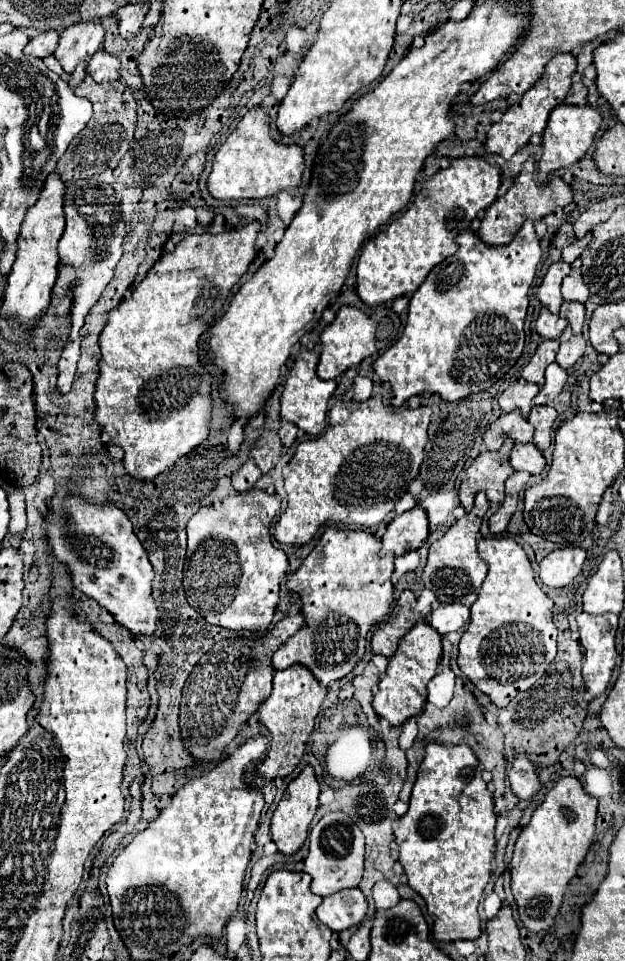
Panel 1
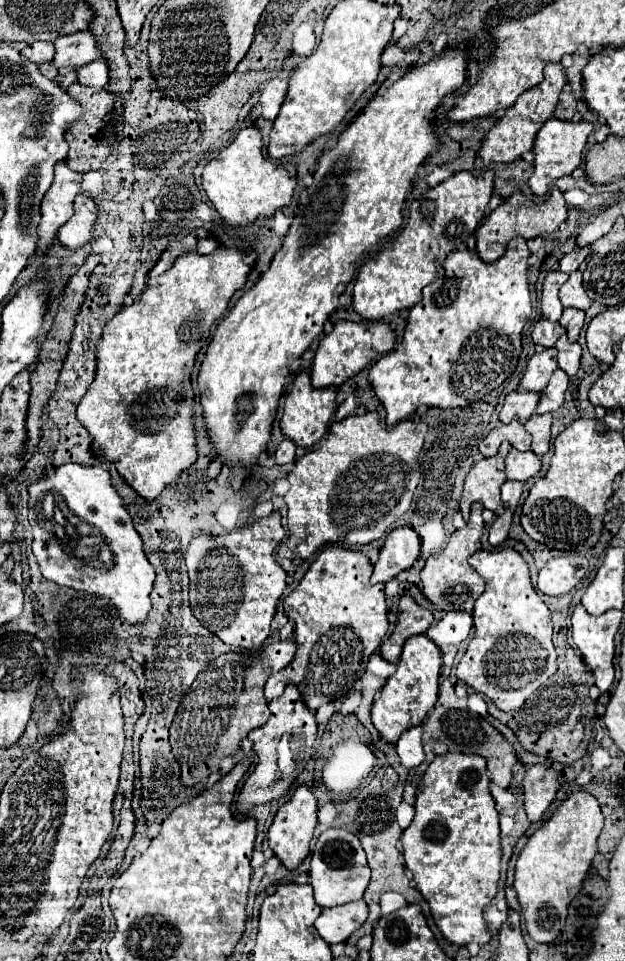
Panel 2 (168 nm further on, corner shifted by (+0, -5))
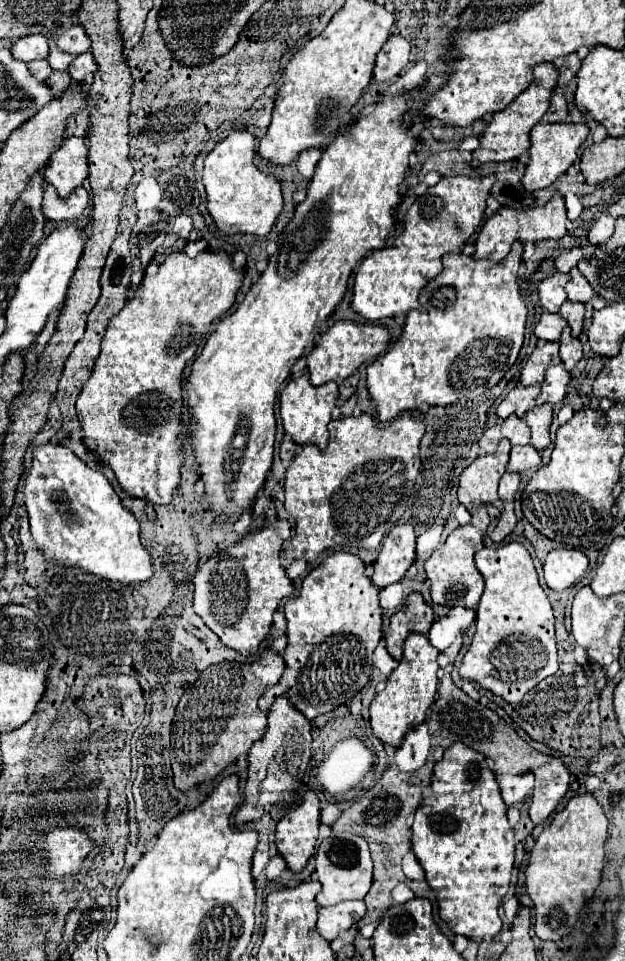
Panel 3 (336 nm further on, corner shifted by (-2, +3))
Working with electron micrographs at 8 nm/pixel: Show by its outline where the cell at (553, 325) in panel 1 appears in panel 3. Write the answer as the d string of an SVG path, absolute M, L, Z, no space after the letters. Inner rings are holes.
M544 312L534 328L534 334L542 340L560 340L564 328L566 328L566 320L560 314Z

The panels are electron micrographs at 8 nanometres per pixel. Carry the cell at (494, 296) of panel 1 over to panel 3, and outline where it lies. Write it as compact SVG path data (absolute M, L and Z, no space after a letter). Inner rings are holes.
M514 242L502 262L476 260L466 254L444 254L444 270L420 292L422 310L410 310L400 340L368 366L368 392L376 402L378 420L394 420L400 412L414 410L422 402L452 404L462 398L476 398L498 384L516 362L524 342L524 324L528 308L518 286L518 268L522 264L522 242Z

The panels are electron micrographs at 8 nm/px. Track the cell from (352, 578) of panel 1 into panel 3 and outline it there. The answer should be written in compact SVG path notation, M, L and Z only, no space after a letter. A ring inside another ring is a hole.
M336 550L320 566L316 566L302 582L302 590L296 598L290 598L284 606L288 620L288 646L284 650L286 670L282 678L268 688L258 700L262 712L268 712L272 702L280 694L288 694L290 702L308 718L314 720L318 714L330 712L340 704L352 700L372 678L372 652L382 638L382 608L380 608L380 588L366 576L366 564L352 552Z

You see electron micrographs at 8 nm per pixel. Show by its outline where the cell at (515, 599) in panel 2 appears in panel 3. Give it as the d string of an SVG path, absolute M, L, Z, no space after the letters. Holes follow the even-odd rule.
M508 542L496 548L482 548L476 554L476 568L486 580L484 594L476 608L476 634L472 644L462 658L460 676L478 682L482 688L504 698L510 704L522 700L522 696L532 690L540 680L552 676L558 670L556 662L556 634L554 634L554 612L544 588L538 584L534 562L528 550L520 542Z

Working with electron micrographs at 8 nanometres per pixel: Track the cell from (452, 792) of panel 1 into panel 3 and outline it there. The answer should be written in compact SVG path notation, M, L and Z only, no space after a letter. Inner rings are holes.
M462 742L452 744L444 752L444 758L436 762L430 782L430 794L416 810L416 818L412 824L412 852L426 872L426 882L436 892L440 918L450 926L454 934L462 934L470 940L484 940L494 938L500 932L502 920L498 916L498 904L510 884L514 846L514 830L506 818L506 804L500 796L498 782L488 766L486 756L470 750L468 746L462 746Z

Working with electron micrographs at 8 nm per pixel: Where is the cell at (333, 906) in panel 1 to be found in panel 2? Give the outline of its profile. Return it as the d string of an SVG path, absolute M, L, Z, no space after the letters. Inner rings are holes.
M364 900L348 902L334 908L324 908L316 920L316 930L328 944L346 942L348 936L364 924L366 916L368 916L368 906Z

